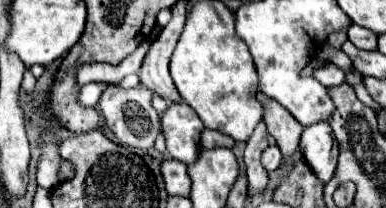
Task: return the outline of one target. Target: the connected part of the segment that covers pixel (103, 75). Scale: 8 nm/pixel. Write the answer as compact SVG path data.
M145 40L133 54L129 54L123 62L119 64L107 64L107 62L91 62L91 64L81 64L75 72L77 76L77 86L85 86L89 82L119 82L125 76L139 72L139 64L143 64L143 56L149 50L149 42Z

